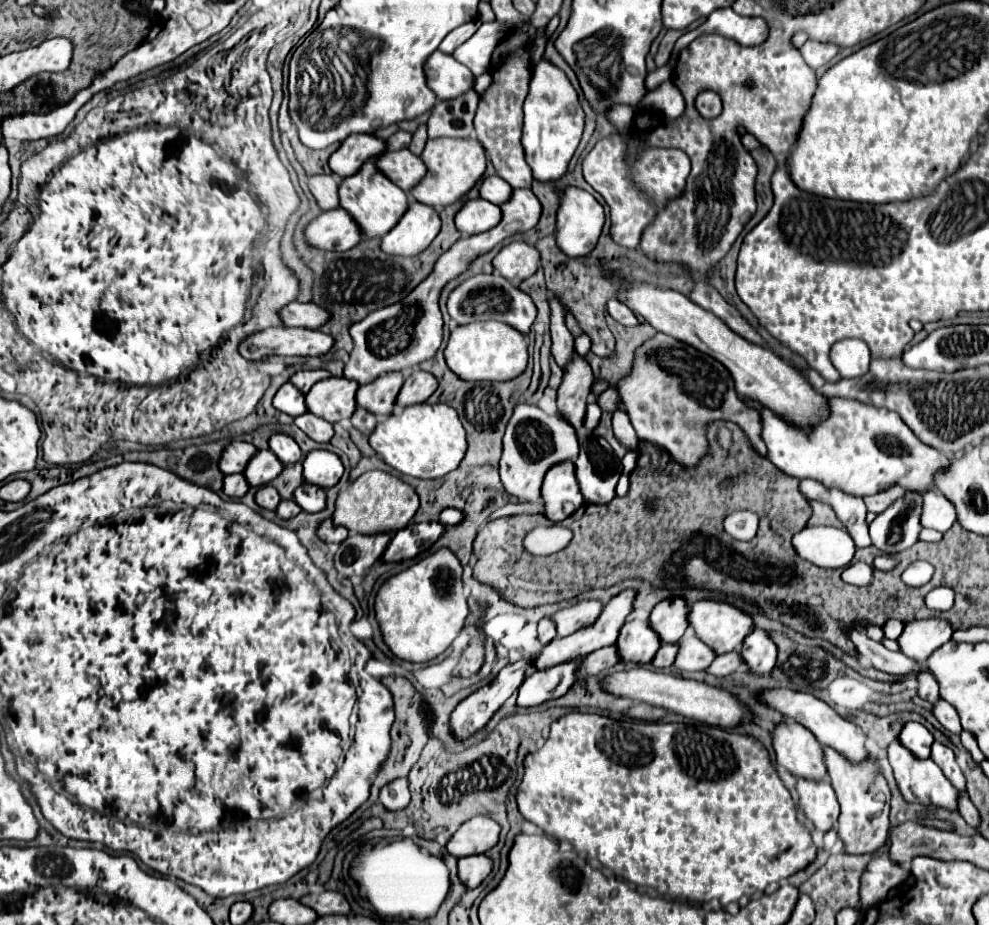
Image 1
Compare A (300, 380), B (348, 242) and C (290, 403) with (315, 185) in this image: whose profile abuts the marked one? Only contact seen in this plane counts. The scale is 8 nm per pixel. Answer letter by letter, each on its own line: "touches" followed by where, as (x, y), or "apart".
A: apart
B: touches (330, 209)
C: apart

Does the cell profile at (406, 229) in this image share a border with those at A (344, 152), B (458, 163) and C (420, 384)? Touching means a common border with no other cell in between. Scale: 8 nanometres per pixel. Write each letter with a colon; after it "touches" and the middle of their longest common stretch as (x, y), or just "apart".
A: apart
B: touches (424, 203)
C: apart

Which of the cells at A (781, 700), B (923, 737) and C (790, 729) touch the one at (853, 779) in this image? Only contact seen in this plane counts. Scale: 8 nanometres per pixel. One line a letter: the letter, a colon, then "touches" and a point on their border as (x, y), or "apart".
A: touches (845, 757)
B: apart
C: touches (824, 762)

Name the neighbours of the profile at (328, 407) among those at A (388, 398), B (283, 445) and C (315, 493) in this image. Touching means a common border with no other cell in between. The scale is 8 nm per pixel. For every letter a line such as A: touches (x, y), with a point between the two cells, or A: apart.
A: touches (356, 396)
B: apart
C: apart

